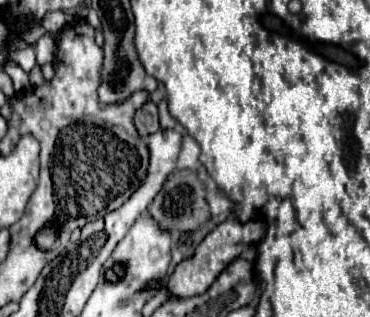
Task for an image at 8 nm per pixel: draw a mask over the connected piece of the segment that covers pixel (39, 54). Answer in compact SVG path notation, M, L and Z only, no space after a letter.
M46 32L35 45L36 63L42 67L44 64L53 62L57 53L57 41L55 37Z

